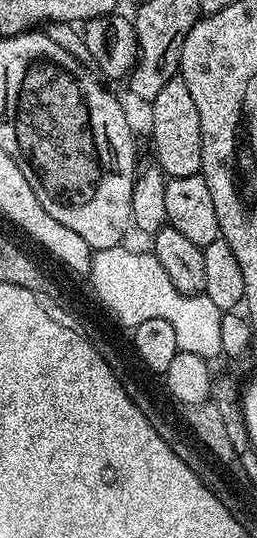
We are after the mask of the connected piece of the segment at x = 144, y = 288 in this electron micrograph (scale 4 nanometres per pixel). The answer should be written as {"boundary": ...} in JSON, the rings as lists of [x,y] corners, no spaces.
{"boundary":[[[128,246],[106,248],[102,254],[91,257],[89,277],[98,285],[100,295],[120,318],[120,325],[149,318],[161,318],[173,326],[177,334],[179,351],[197,354],[208,362],[214,361],[222,353],[221,322],[223,313],[206,294],[186,296],[169,282],[169,274],[157,262],[150,251],[134,252]]]}

